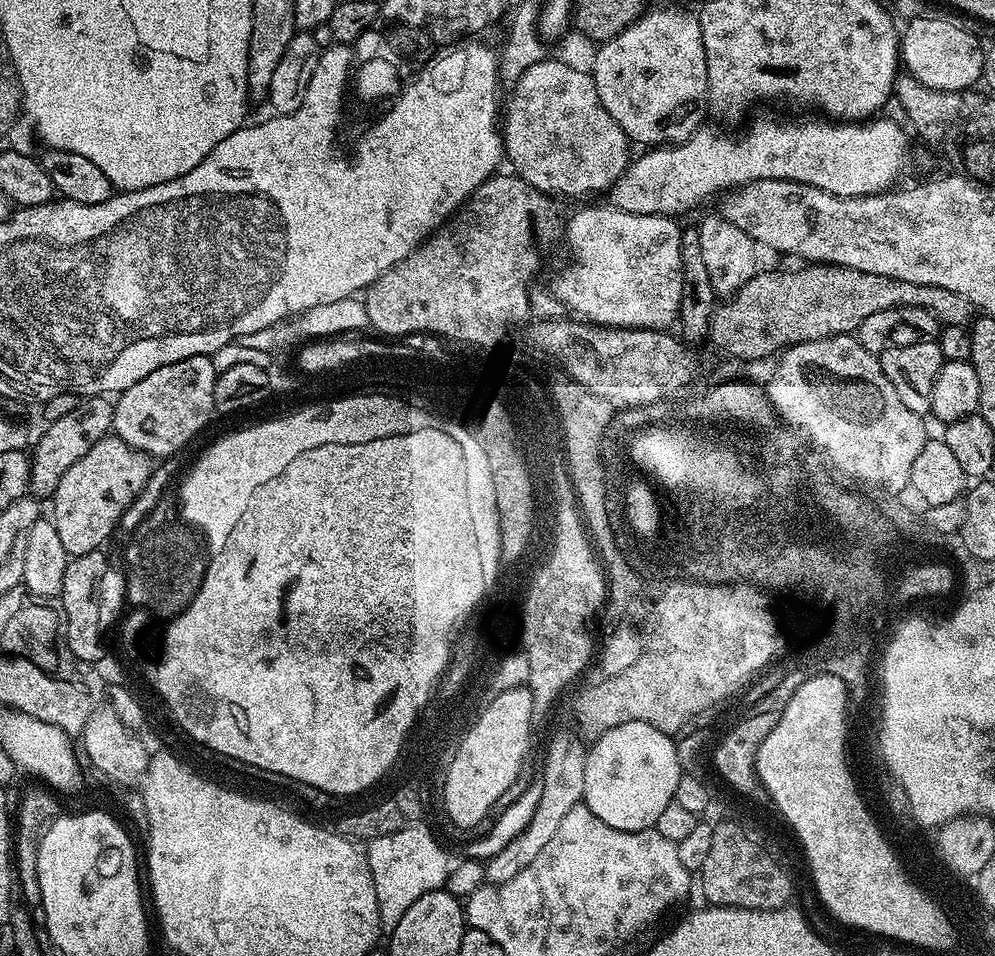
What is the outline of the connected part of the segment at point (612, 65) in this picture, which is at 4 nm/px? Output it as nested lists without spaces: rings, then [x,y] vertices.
[[[649,7],[643,14],[637,15],[628,27],[623,28],[619,34],[612,40],[605,40],[599,45],[600,48],[596,52],[596,61],[590,67],[590,75],[596,84],[598,90],[598,98],[602,98],[602,106],[606,106],[606,110],[610,114],[610,118],[614,118],[614,122],[618,122],[618,126],[622,126],[622,130],[628,136],[629,141],[636,140],[640,146],[667,146],[670,144],[681,144],[683,140],[692,137],[693,131],[701,127],[702,120],[699,120],[706,108],[706,97],[708,94],[708,81],[706,80],[706,70],[704,69],[704,47],[698,42],[700,35],[700,21],[694,18],[684,8],[652,8]]]

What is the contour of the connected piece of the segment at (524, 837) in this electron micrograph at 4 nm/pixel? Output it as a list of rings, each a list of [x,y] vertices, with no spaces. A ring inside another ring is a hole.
[[[568,728],[562,729],[553,738],[552,745],[548,748],[548,757],[545,758],[544,767],[540,772],[543,781],[542,795],[525,828],[512,841],[507,842],[502,850],[486,860],[484,878],[489,885],[495,886],[510,882],[510,878],[514,878],[523,868],[530,866],[530,862],[534,862],[534,858],[542,854],[550,838],[554,838],[559,824],[562,823],[562,818],[566,818],[566,814],[570,814],[570,810],[574,810],[574,806],[583,801],[586,762],[588,761],[586,744],[573,729],[572,732]]]

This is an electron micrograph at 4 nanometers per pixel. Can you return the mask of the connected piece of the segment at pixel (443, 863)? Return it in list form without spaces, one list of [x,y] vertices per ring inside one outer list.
[[[420,827],[385,831],[384,840],[376,840],[366,848],[370,874],[374,878],[374,894],[378,898],[381,929],[391,930],[398,926],[398,918],[402,918],[402,914],[422,898],[422,894],[430,894],[447,885],[450,859],[443,846]]]

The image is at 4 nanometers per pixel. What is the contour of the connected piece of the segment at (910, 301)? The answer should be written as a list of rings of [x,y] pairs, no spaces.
[[[812,262],[800,267],[804,268],[797,272],[757,271],[746,286],[737,288],[730,298],[717,303],[710,318],[708,340],[733,352],[731,355],[741,361],[764,360],[794,344],[855,333],[856,328],[862,326],[870,314],[878,314],[878,310],[922,308],[934,314],[941,325],[964,327],[974,316],[974,306],[968,299],[941,287],[902,282],[837,264]]]

